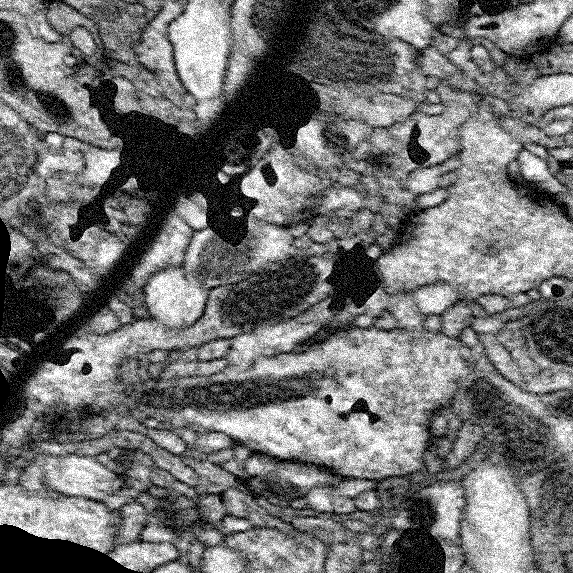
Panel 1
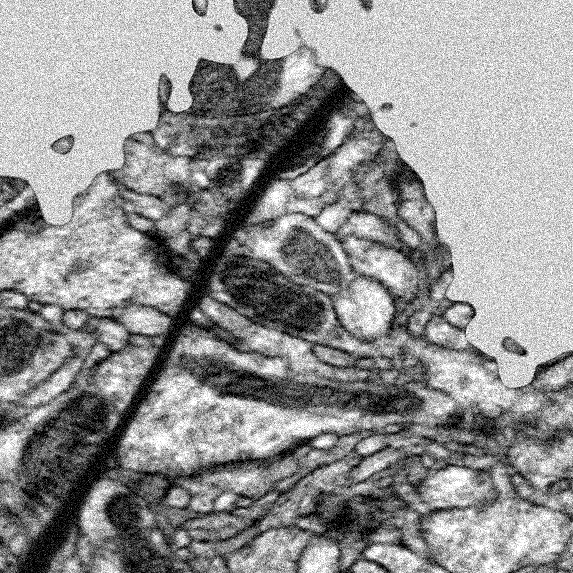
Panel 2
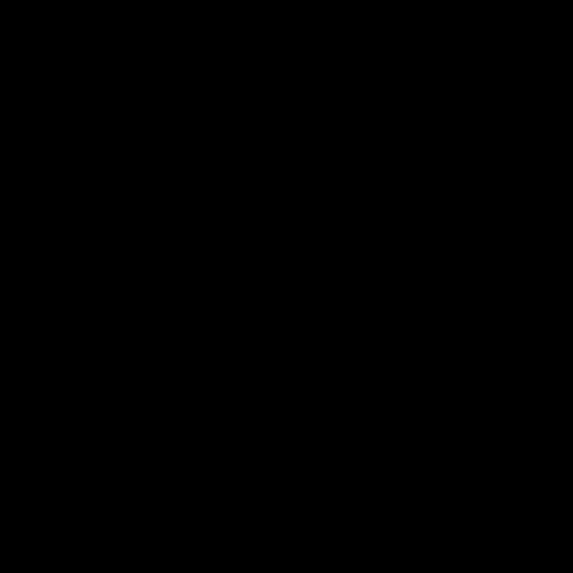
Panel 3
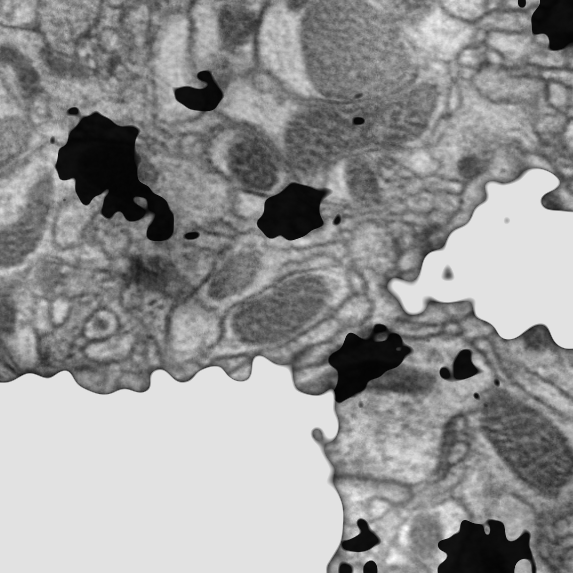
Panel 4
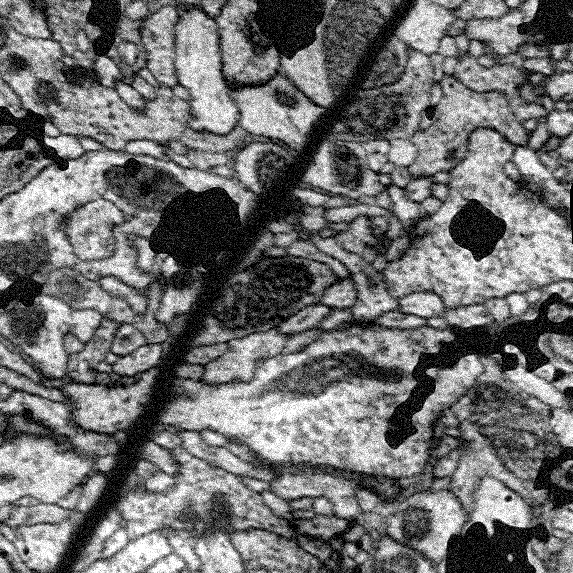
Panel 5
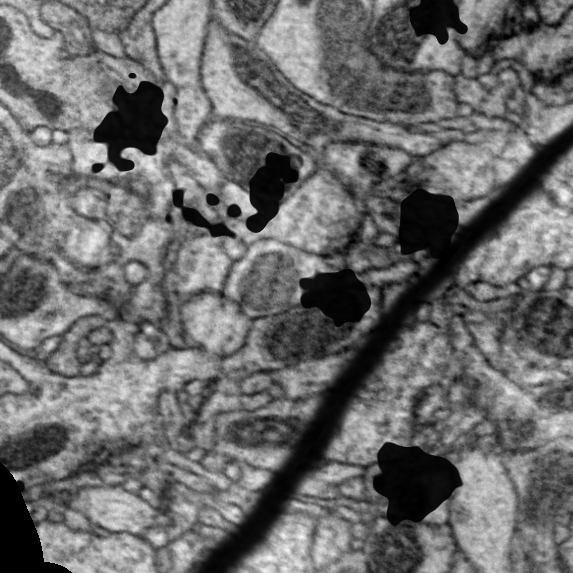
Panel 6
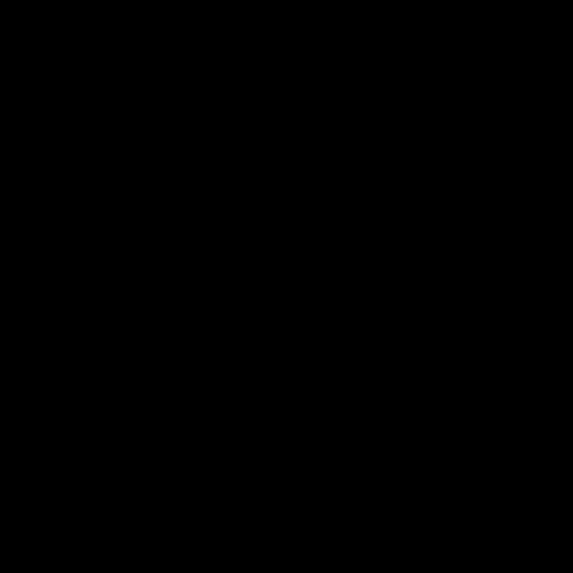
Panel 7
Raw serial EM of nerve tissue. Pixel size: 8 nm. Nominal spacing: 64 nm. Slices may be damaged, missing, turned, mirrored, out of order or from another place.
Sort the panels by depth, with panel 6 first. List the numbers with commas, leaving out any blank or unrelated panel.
6, 1, 2, 5, 4

